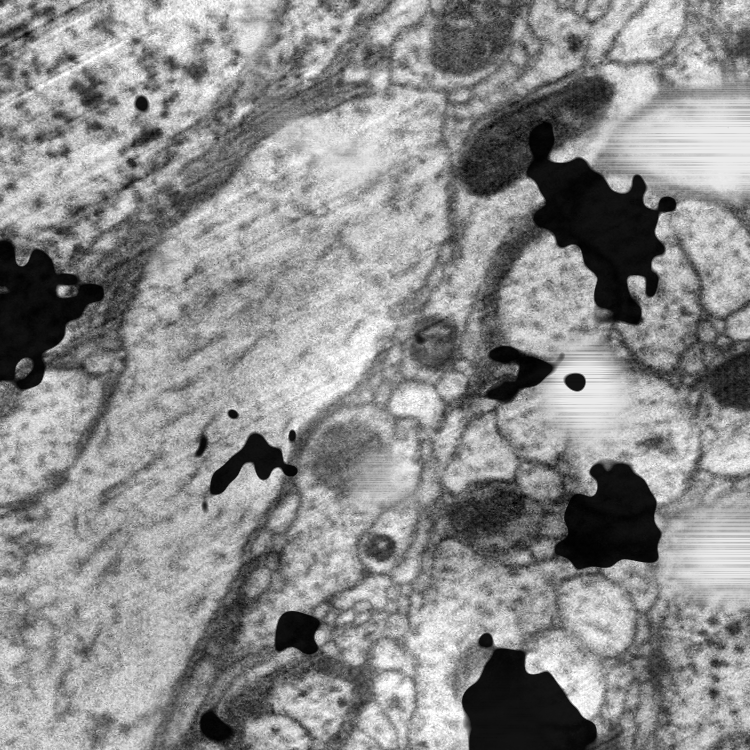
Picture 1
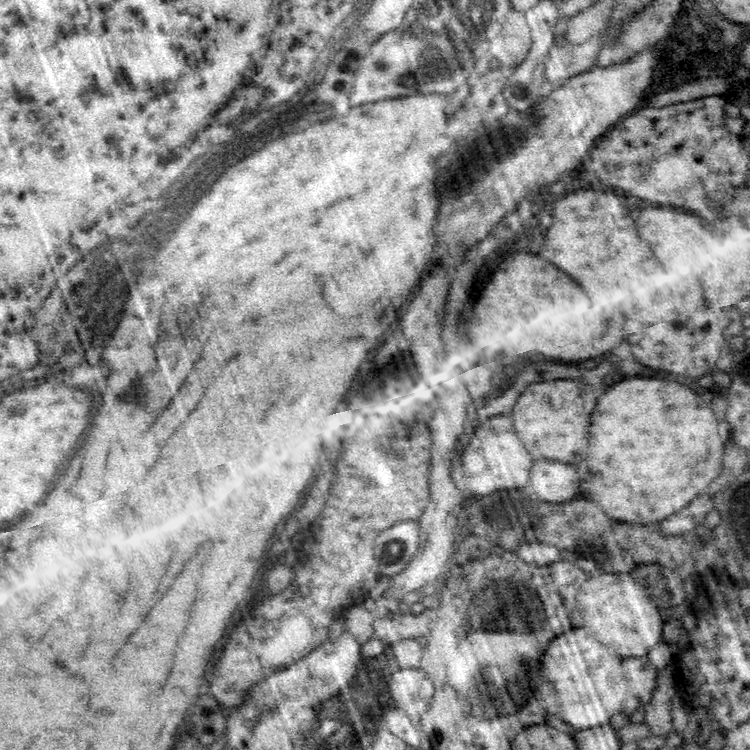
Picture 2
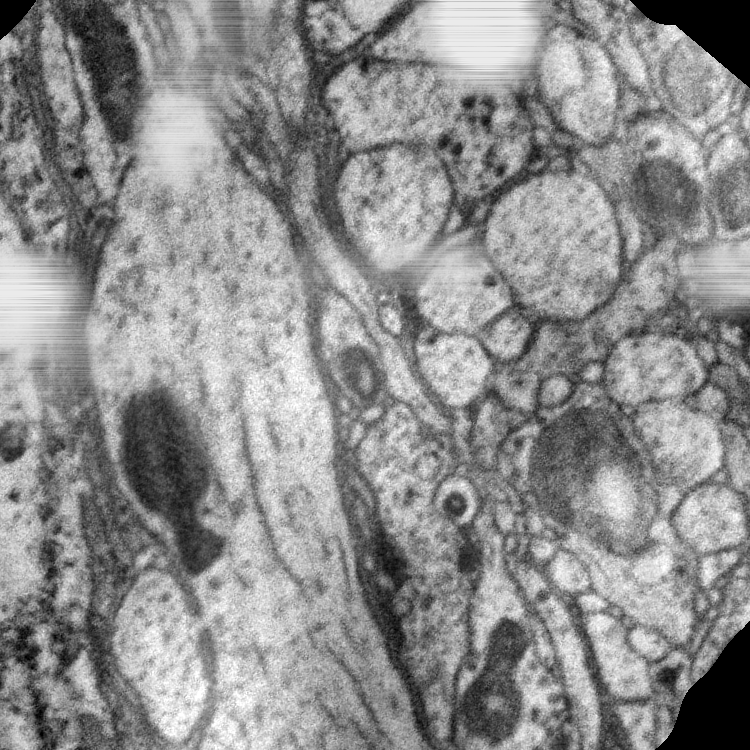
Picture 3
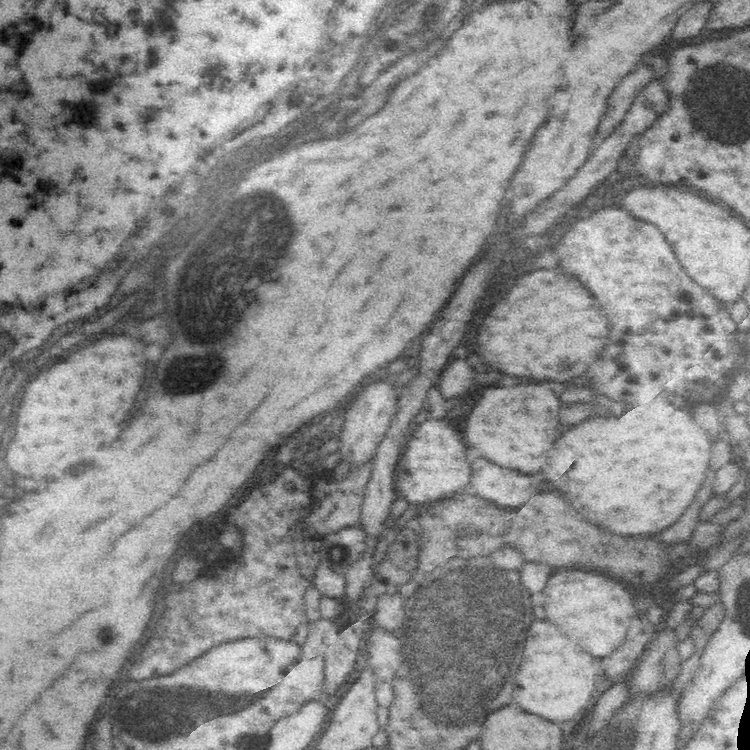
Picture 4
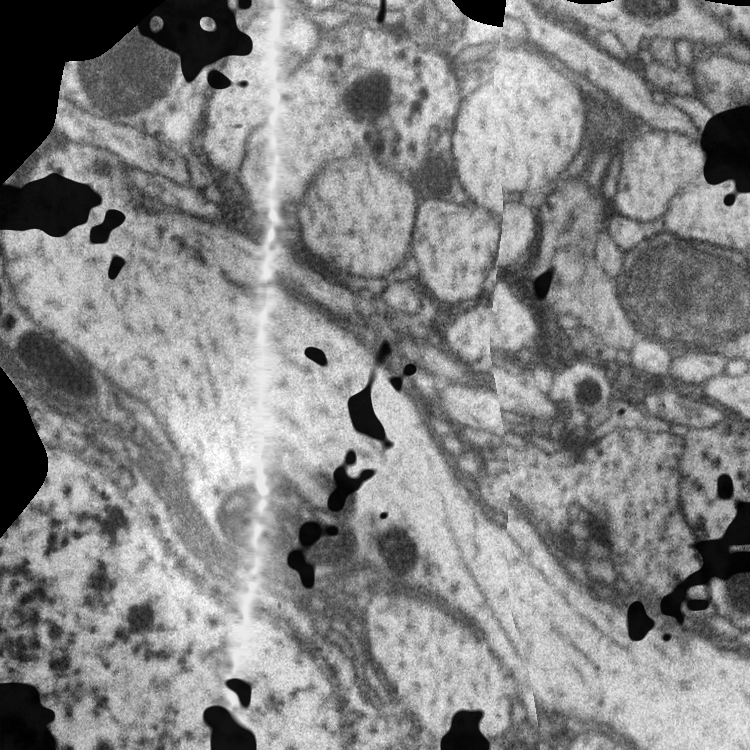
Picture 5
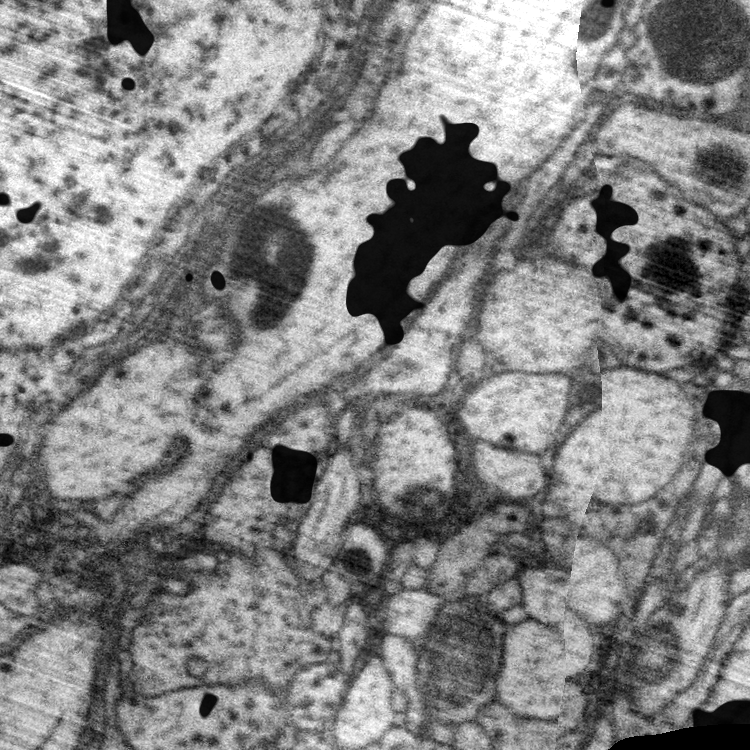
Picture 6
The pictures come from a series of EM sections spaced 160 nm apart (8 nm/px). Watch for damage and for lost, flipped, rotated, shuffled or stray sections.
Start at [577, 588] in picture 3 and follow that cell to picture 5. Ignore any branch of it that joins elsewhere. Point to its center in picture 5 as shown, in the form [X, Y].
[691, 367]

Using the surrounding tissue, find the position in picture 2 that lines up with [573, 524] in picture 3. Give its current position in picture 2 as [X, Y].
[452, 653]

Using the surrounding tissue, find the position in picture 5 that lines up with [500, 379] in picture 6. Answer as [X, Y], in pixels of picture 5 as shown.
[420, 262]

